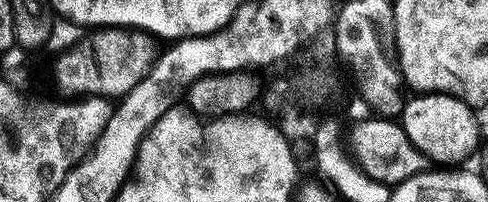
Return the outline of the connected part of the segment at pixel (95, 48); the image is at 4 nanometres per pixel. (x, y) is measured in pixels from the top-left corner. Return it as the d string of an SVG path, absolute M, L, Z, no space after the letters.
M96 27L81 39L81 65L90 69L94 67L100 83L96 89L99 96L119 99L133 89L154 67L158 56L157 38L142 29L131 27Z

